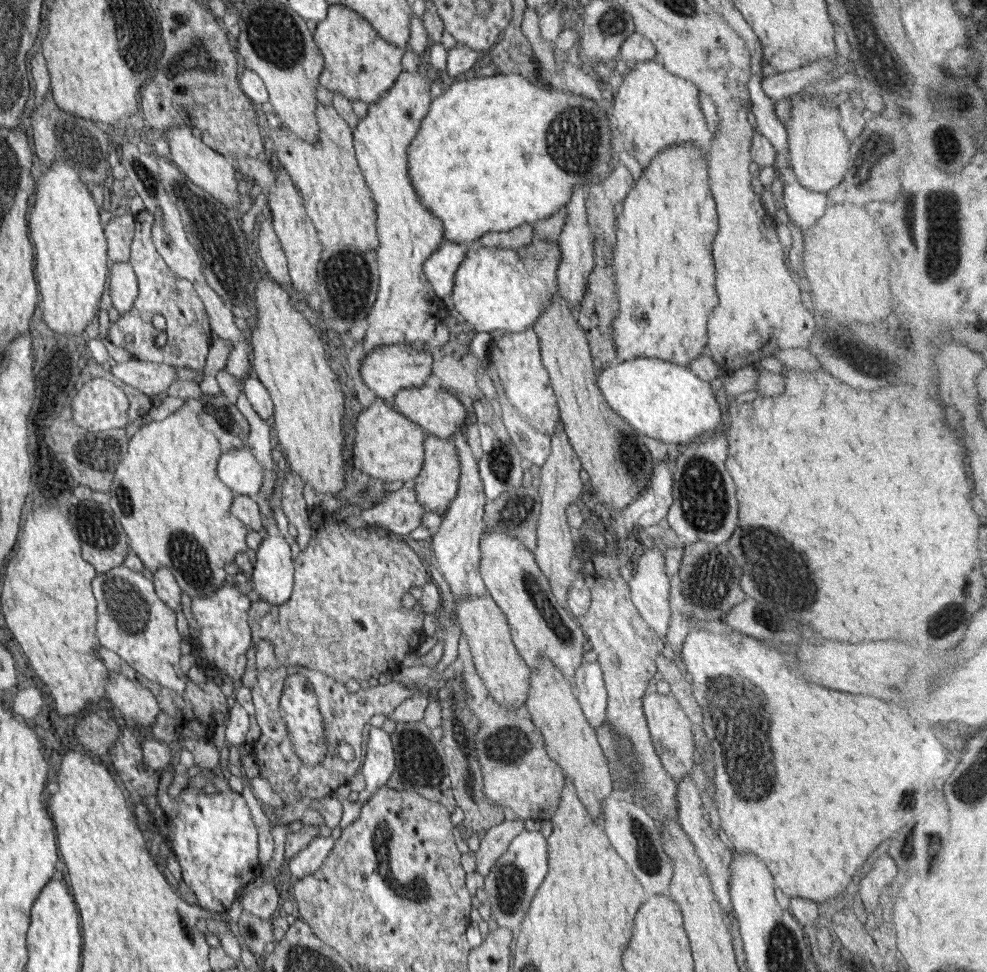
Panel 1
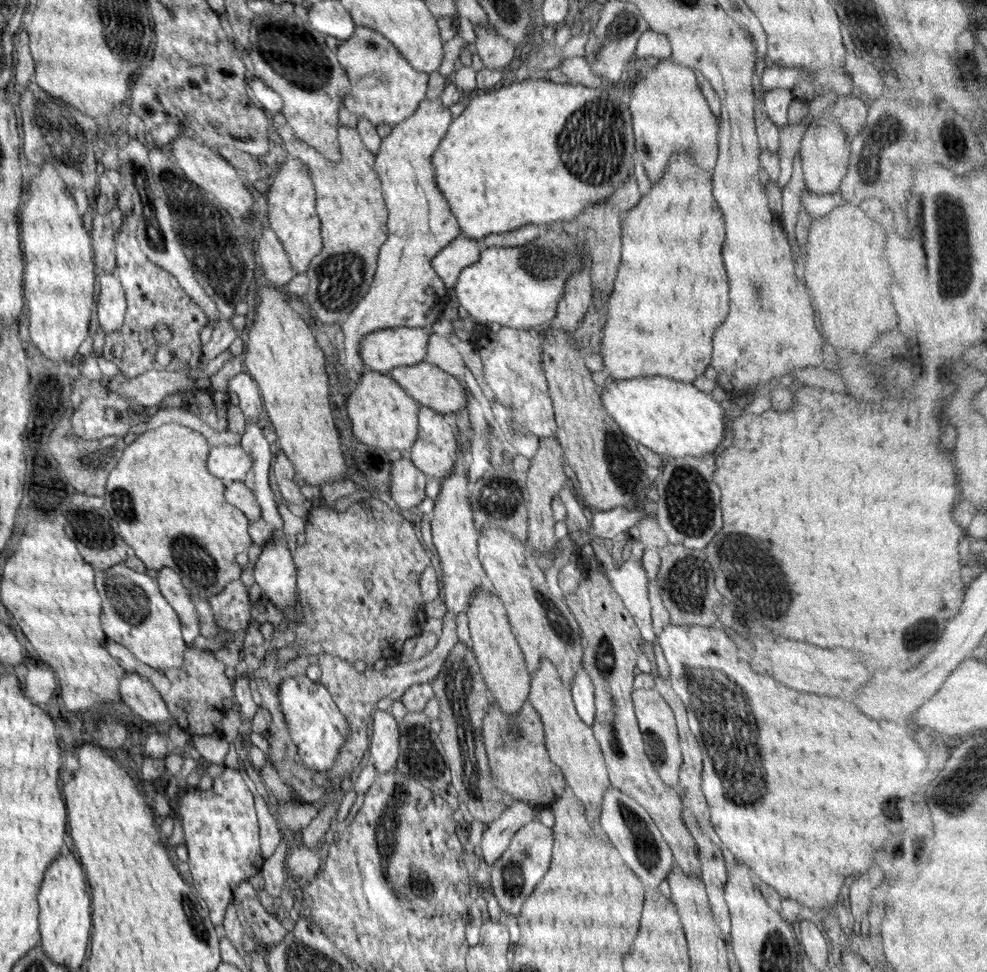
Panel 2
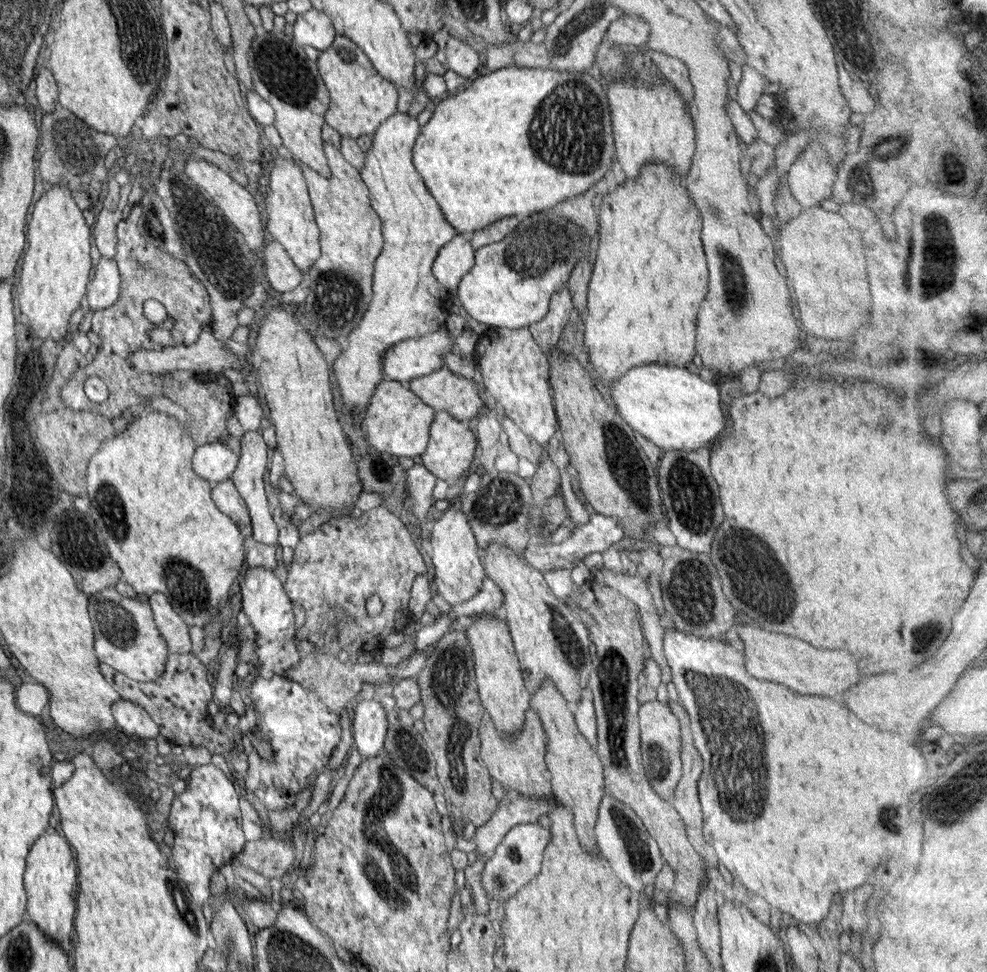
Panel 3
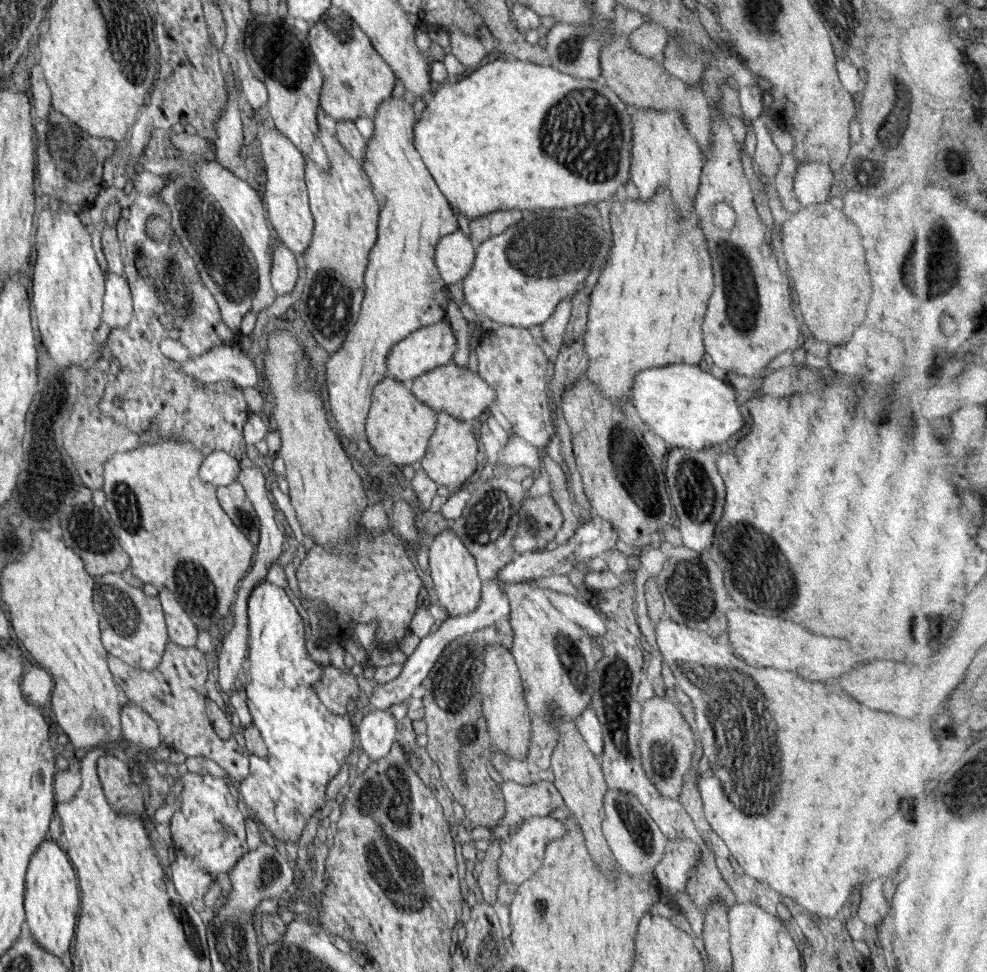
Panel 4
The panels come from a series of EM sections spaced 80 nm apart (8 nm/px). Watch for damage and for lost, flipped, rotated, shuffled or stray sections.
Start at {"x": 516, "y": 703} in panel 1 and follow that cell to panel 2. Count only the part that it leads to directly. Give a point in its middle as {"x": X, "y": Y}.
{"x": 501, "y": 660}

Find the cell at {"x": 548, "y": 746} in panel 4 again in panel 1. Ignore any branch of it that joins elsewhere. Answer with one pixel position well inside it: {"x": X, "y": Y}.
{"x": 518, "y": 773}

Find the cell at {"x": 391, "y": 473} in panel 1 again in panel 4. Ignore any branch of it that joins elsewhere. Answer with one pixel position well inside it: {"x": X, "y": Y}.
{"x": 399, "y": 427}

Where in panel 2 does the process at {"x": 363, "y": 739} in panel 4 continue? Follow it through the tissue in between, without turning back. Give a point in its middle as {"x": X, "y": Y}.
{"x": 386, "y": 733}

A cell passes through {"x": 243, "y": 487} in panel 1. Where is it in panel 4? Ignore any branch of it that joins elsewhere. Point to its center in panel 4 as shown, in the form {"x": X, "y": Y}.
{"x": 221, "y": 469}

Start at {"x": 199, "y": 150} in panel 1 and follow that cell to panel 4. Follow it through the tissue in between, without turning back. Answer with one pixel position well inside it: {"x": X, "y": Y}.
{"x": 241, "y": 204}

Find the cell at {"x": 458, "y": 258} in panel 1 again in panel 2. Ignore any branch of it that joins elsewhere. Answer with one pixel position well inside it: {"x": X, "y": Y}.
{"x": 462, "y": 253}

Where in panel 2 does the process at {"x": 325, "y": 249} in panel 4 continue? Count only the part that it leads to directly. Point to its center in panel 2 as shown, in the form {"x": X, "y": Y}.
{"x": 350, "y": 202}

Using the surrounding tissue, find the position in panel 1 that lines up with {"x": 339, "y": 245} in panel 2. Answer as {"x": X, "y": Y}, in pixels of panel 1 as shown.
{"x": 335, "y": 249}

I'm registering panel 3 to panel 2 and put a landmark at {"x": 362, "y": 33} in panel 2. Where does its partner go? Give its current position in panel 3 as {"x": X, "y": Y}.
{"x": 340, "y": 42}

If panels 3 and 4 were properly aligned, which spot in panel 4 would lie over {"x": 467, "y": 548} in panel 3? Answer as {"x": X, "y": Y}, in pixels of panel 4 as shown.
{"x": 468, "y": 562}

